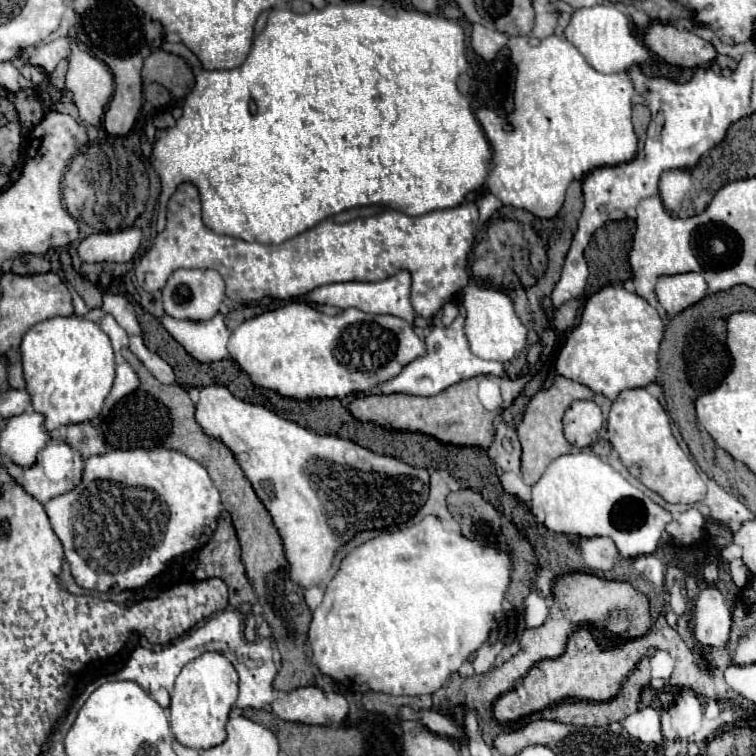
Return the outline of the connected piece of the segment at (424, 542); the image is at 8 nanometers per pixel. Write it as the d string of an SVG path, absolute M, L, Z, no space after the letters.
M432 470L430 474L430 498L428 502L422 506L422 510L418 512L418 518L426 516L426 514L436 514L434 516L426 516L414 523L414 520L402 526L395 526L380 532L376 538L356 546L352 552L348 552L348 556L340 562L340 568L336 572L336 576L330 580L324 600L322 604L314 610L312 616L312 624L310 624L310 646L312 646L312 662L320 668L322 674L328 674L330 678L334 678L336 682L352 682L354 688L358 690L374 690L374 692L384 692L384 694L408 694L408 696L418 696L418 694L434 694L436 690L440 690L440 686L454 674L458 672L458 668L488 640L490 632L496 629L504 618L502 603L506 600L506 594L510 590L510 582L512 582L512 556L508 550L502 548L494 548L482 540L474 540L474 538L466 538L462 532L450 532L442 526L442 520L450 518L450 512L446 508L446 494L448 494L448 486L442 482L440 474L436 470Z

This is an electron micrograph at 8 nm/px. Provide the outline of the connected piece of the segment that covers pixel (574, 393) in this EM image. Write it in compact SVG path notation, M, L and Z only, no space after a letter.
M556 376L554 384L548 388L548 390L540 390L538 394L534 394L524 410L524 416L522 416L522 422L518 424L518 438L520 438L520 444L522 444L522 458L520 458L520 468L522 468L522 476L524 476L524 482L526 484L536 484L538 478L544 474L546 466L562 456L562 454L570 454L570 452L576 452L574 446L570 446L562 434L562 416L566 412L566 408L578 400L578 398L588 398L588 400L594 400L602 410L610 410L610 400L602 394L596 394L592 392L588 386L584 384L578 384L574 380L568 380L564 376Z

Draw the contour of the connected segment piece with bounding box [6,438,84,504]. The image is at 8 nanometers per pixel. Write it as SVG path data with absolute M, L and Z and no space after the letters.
M52 438L40 452L36 458L34 466L22 468L14 462L6 462L6 470L8 474L30 494L34 496L38 502L46 504L50 498L60 496L64 492L70 492L78 486L78 482L82 480L84 474L84 458L82 454L78 454L78 450L74 450L74 446L70 446L66 440L60 438Z

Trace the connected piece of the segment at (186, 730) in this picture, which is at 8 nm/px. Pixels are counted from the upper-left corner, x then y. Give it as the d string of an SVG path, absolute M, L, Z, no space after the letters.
M204 652L188 662L176 678L170 702L170 728L176 740L194 750L206 750L226 740L226 720L238 698L238 674L232 662L218 652Z

